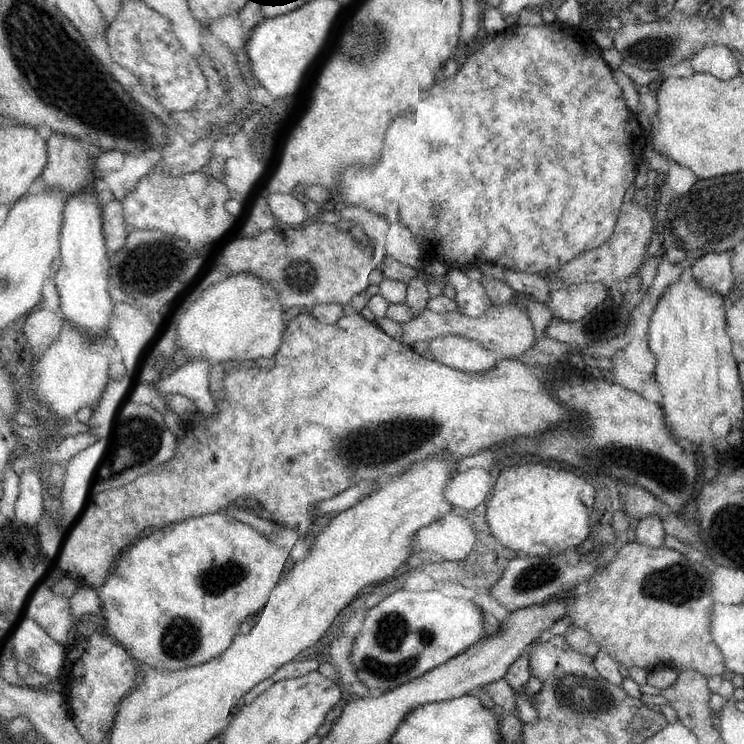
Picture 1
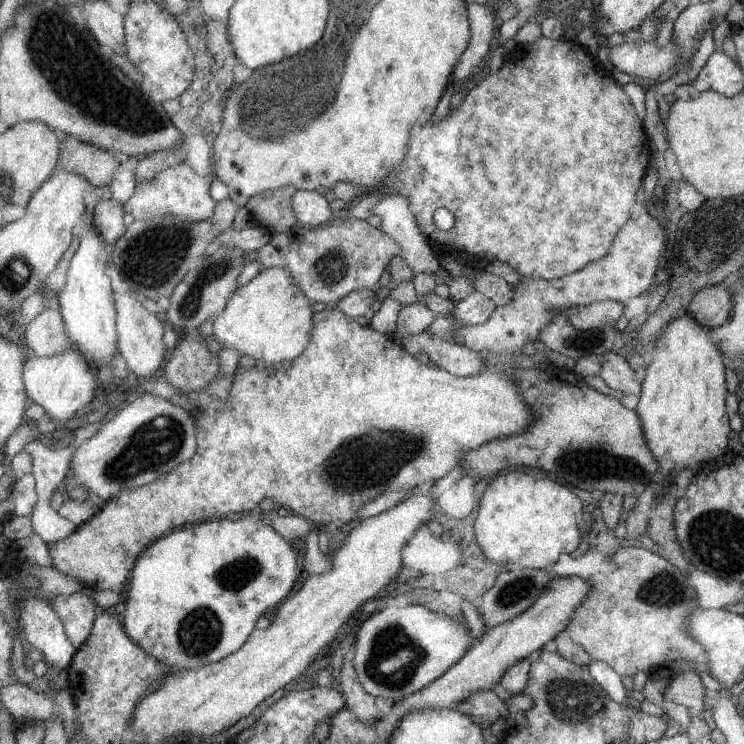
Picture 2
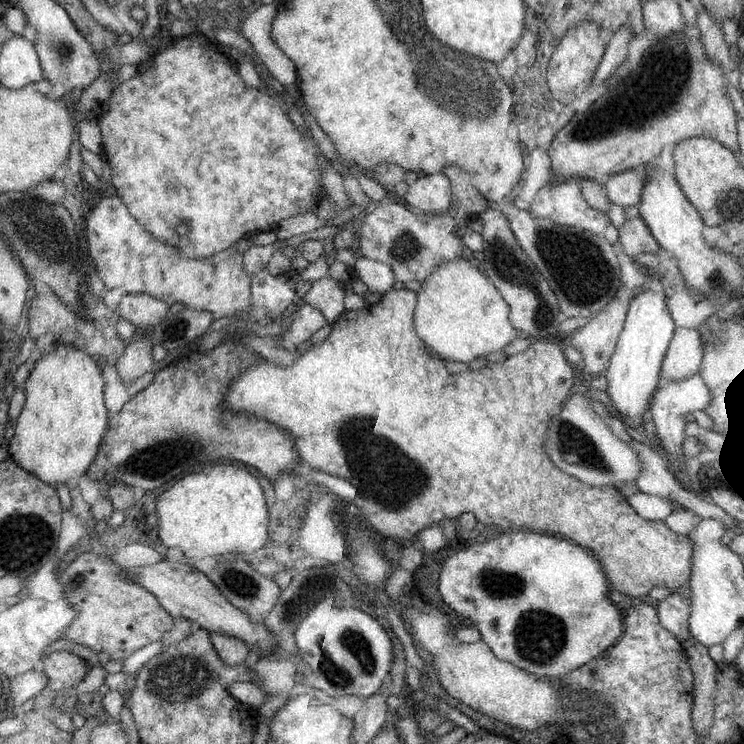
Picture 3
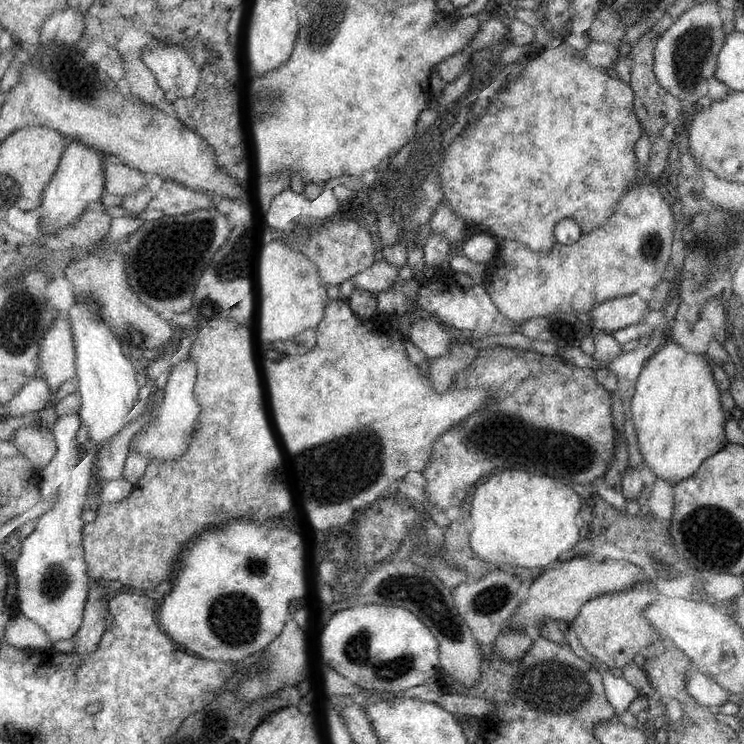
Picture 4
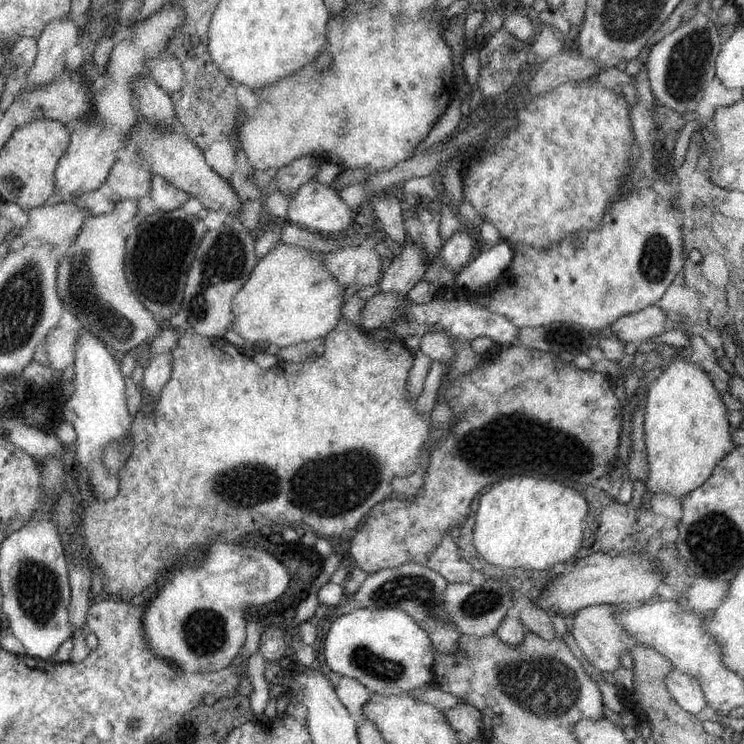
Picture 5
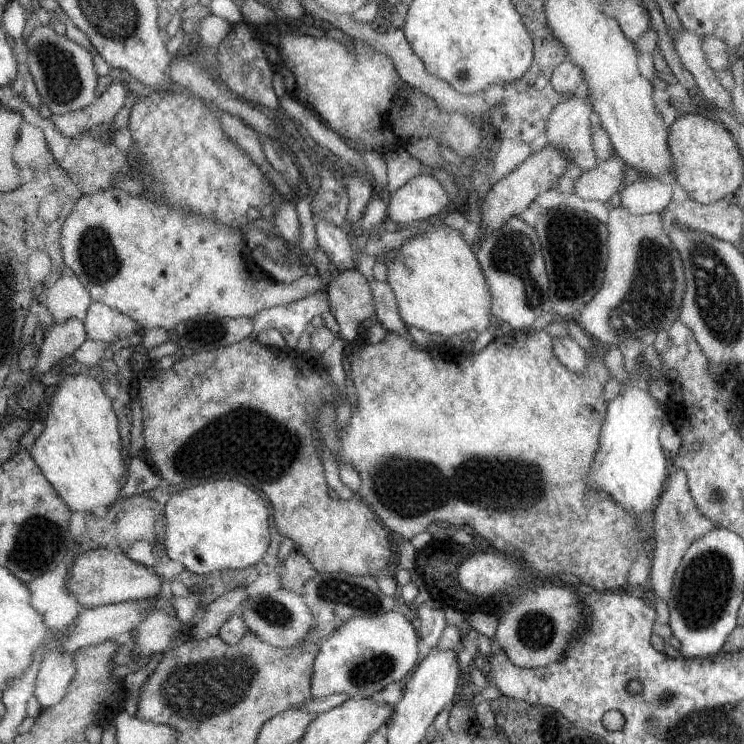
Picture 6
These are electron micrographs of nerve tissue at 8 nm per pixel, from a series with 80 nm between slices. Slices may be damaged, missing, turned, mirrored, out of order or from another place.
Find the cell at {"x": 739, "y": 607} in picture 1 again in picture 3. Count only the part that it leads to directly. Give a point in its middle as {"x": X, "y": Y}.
{"x": 14, "y": 641}

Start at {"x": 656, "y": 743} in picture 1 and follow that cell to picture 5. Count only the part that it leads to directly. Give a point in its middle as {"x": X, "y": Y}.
{"x": 605, "y": 741}

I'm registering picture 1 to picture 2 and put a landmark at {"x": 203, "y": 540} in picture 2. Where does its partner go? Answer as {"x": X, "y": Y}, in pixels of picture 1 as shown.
{"x": 182, "y": 541}

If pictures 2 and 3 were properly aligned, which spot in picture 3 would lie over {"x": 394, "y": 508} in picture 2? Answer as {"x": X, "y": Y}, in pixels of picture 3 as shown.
{"x": 347, "y": 496}

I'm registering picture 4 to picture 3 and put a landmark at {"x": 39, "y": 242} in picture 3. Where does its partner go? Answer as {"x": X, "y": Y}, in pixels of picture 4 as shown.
{"x": 721, "y": 239}

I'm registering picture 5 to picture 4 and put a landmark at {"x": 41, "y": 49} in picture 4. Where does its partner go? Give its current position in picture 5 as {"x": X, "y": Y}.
{"x": 43, "y": 44}

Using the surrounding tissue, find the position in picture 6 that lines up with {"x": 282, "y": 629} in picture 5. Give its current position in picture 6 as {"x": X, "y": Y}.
{"x": 457, "y": 627}

